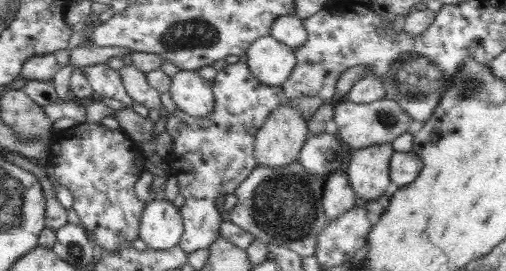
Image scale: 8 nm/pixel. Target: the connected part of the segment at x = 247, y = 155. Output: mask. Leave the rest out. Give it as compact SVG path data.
M247 62L225 64L225 67L217 72L213 81L213 91L216 95L215 110L206 117L197 118L177 108L175 112L167 115L165 123L165 131L173 137L174 147L163 160L170 167L169 174L177 178L179 193L185 198L185 203L181 207L185 218L185 232L180 244L189 254L209 248L220 237L220 225L225 213L220 213L216 207L218 195L234 194L259 165L255 152L257 133L262 129L270 113L290 101L283 88L266 85L260 81Z

